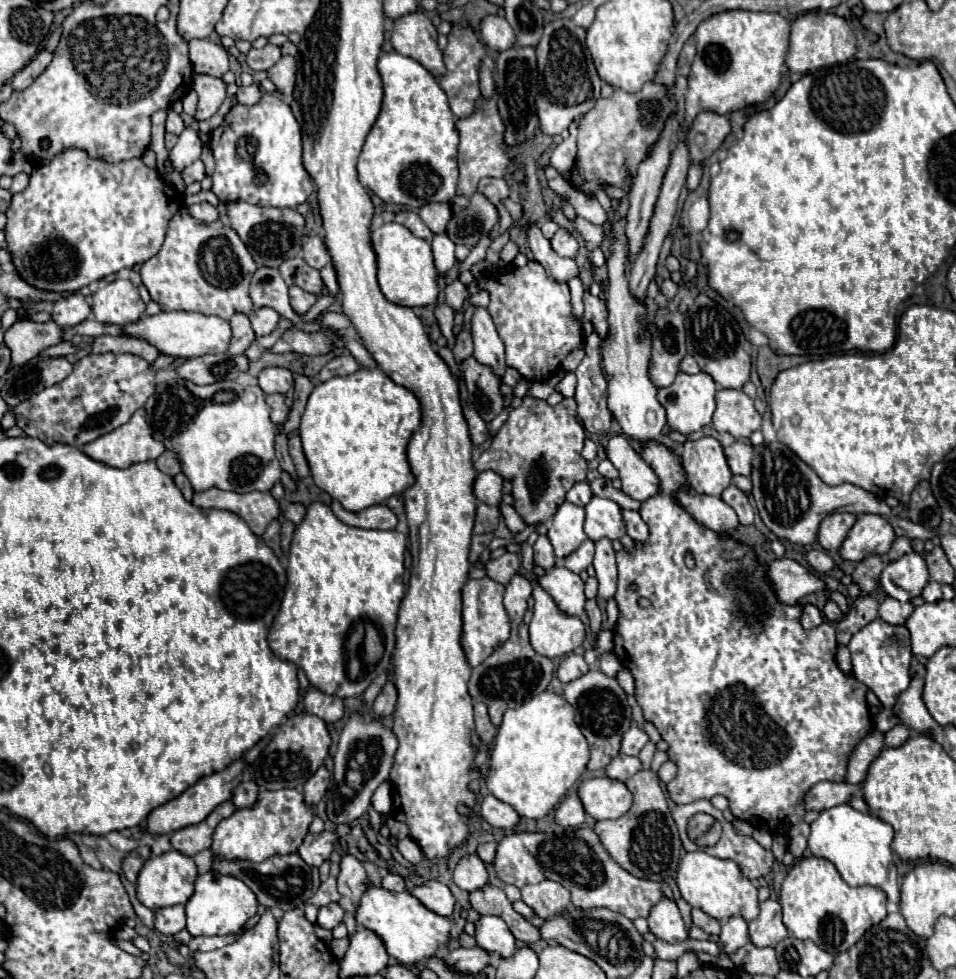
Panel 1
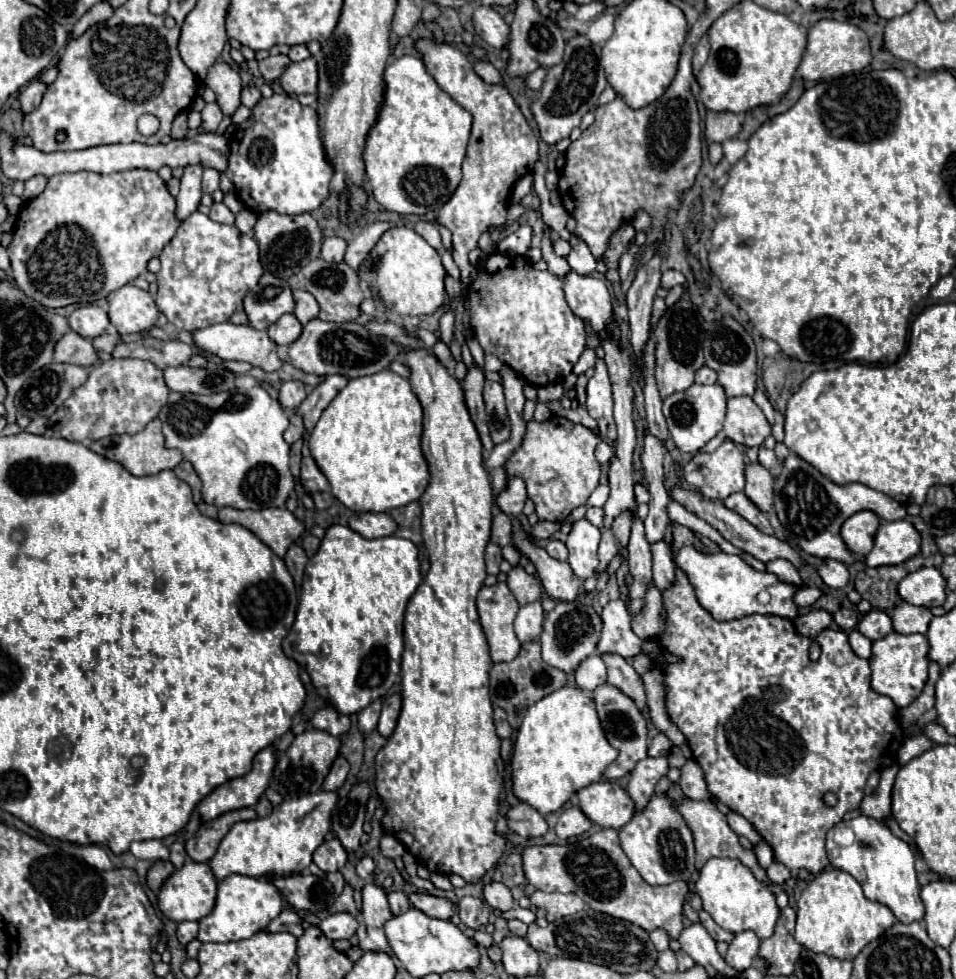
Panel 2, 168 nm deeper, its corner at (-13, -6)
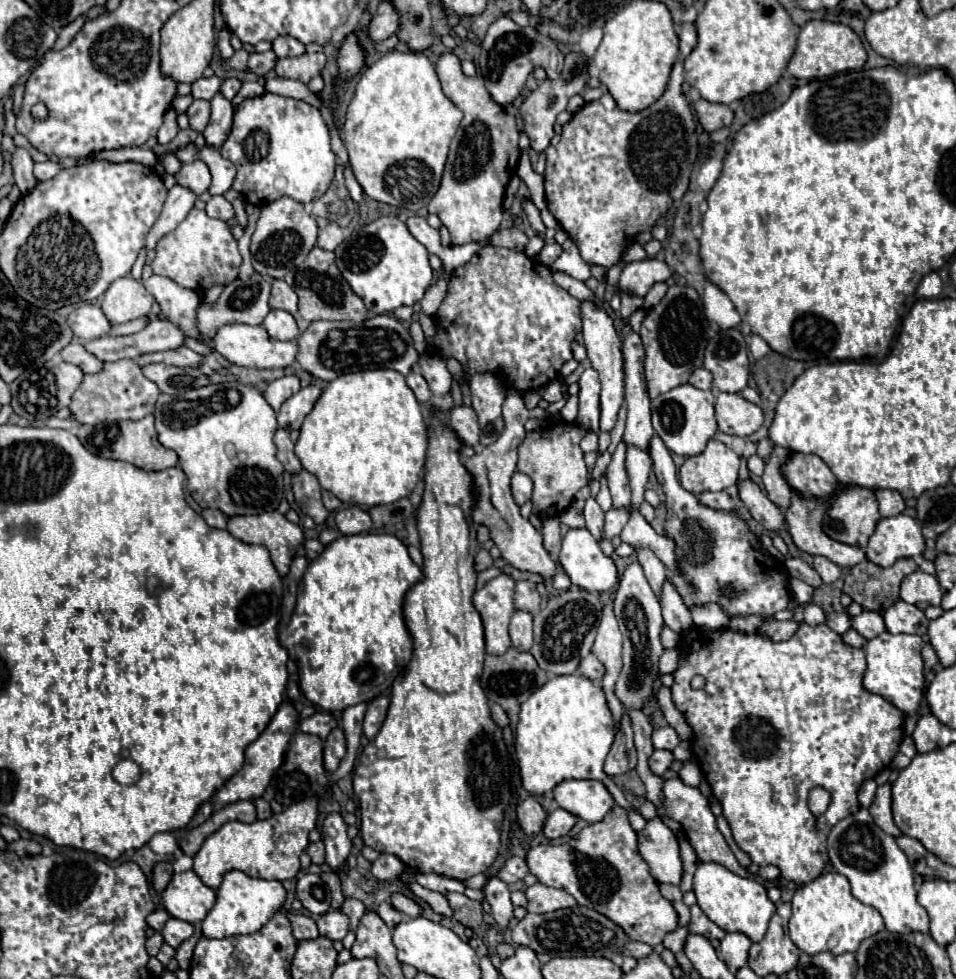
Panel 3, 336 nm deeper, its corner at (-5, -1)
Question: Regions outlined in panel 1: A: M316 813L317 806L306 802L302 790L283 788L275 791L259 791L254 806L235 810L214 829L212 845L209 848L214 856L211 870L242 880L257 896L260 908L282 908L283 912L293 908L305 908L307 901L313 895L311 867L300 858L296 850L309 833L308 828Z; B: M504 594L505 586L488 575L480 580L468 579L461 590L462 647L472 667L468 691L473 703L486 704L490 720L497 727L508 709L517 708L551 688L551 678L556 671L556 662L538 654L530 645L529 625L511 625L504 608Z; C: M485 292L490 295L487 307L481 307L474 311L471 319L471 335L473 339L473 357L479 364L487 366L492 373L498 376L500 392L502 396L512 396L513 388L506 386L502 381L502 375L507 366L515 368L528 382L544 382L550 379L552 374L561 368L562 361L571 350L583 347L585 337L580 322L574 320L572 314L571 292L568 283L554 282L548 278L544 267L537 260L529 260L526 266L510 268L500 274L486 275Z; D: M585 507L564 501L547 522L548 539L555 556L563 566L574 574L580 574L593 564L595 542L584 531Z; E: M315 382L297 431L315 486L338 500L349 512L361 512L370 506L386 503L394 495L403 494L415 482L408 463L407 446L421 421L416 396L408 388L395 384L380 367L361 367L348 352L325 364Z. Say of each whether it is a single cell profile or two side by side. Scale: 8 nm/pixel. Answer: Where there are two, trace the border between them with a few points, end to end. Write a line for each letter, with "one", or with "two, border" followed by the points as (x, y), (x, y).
A: two, border (295, 853), (272, 855), (262, 861), (214, 859)
B: two, border (512, 626), (505, 641), (472, 668)
C: two, border (487, 307), (487, 312), (493, 321), (497, 335), (504, 346), (504, 362), (507, 365)
D: two, border (587, 537), (574, 550), (560, 562)
E: two, border (361, 369), (345, 375), (335, 375), (325, 381), (316, 383)

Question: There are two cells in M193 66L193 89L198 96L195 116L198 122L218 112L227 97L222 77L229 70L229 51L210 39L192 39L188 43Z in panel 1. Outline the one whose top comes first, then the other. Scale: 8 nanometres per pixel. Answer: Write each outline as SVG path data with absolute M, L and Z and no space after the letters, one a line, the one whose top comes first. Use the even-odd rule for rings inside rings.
M192 39L188 43L190 63L194 75L222 79L229 70L229 51L210 39Z
M194 75L193 89L198 96L195 116L198 122L211 118L218 112L227 97L227 86L214 76Z

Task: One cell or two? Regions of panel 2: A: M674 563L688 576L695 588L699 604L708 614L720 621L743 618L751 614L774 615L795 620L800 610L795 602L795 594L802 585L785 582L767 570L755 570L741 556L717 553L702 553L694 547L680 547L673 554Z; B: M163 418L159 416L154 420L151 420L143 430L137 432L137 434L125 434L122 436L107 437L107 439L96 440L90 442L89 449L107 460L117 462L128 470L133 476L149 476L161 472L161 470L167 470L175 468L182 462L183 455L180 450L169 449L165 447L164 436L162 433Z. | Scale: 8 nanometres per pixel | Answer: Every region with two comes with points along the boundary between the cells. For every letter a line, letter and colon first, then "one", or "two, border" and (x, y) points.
A: one
B: one

